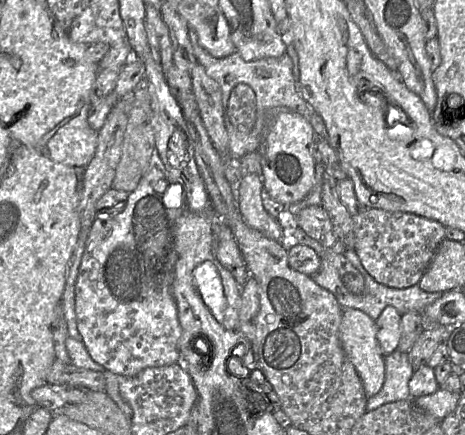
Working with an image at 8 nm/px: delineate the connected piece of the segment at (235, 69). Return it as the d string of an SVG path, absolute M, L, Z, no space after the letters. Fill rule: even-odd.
M189 26L188 37L197 62L204 67L207 75L217 82L221 89L224 114L232 89L237 84L244 83L250 86L255 93L259 117L264 117L264 132L270 120L270 112L276 108L286 108L299 113L310 121L313 110L295 86L293 63L287 53L280 57L253 61L245 61L237 51L225 58L215 58L199 44L195 30Z

